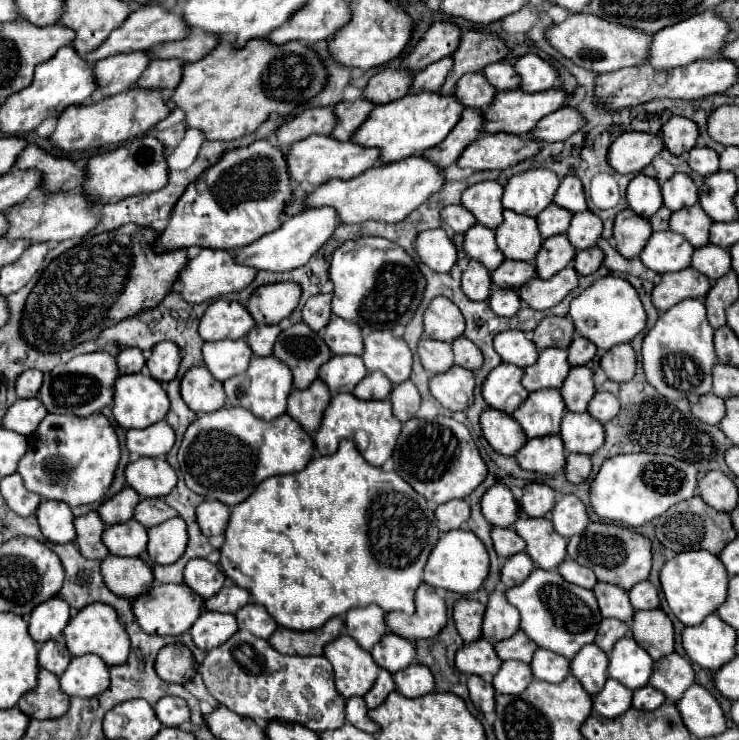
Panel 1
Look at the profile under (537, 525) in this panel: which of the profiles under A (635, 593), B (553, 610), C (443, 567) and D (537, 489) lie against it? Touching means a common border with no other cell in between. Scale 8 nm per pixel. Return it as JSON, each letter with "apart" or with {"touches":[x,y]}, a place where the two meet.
{"A":"apart","B":{"touches":[545,569]},"C":"apart","D":{"touches":[534,517]}}

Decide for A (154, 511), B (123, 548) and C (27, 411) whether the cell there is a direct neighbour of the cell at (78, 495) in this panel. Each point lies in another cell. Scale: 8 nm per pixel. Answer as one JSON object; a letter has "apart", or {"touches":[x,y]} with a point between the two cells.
{"A":"apart","B":"apart","C":{"touches":[37,426]}}

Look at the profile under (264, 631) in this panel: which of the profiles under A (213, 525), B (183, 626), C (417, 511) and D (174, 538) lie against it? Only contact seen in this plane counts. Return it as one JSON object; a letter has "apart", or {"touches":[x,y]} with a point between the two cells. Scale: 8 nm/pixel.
{"A":"apart","B":"apart","C":{"touches":[267,612]},"D":"apart"}

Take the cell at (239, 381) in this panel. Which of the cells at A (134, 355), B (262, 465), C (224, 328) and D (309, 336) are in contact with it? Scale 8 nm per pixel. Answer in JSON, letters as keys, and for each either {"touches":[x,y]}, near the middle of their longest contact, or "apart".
{"A":"apart","B":{"touches":[255,415]},"C":"apart","D":{"touches":[287,367]}}

